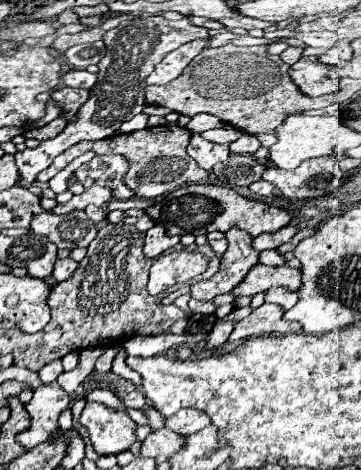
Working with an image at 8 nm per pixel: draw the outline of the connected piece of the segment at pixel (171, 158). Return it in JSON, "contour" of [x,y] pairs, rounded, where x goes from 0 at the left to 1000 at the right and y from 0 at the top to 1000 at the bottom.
{"contour":[[[454,266],[454,270],[393,274],[393,279],[371,279],[371,283],[349,283],[349,287],[316,287],[316,291],[299,291],[288,300],[222,300],[222,304],[199,309],[188,321],[166,326],[144,343],[144,351],[133,360],[122,360],[100,377],[100,385],[116,385],[116,389],[139,385],[166,360],[177,360],[199,338],[233,330],[238,321],[316,326],[316,330],[349,334],[349,343],[355,343],[355,368],[343,372],[343,389],[371,406],[371,419],[377,423],[404,423],[404,428],[410,423],[432,423],[438,415],[488,406],[488,398],[548,389],[548,385],[560,385],[576,372],[515,326],[521,304],[526,304],[526,279],[521,274],[499,274],[493,266]]]}

